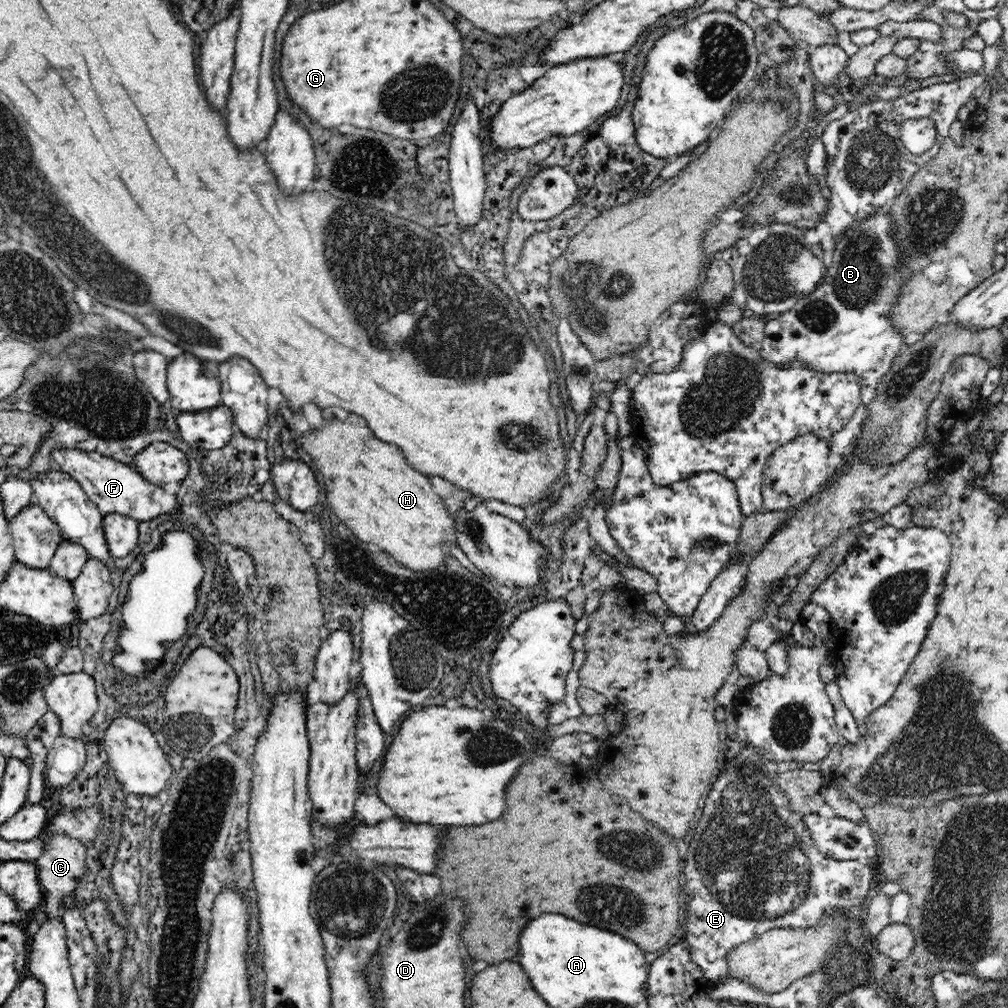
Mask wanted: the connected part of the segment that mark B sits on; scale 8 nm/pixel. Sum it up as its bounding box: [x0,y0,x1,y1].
[759,210,906,405]

